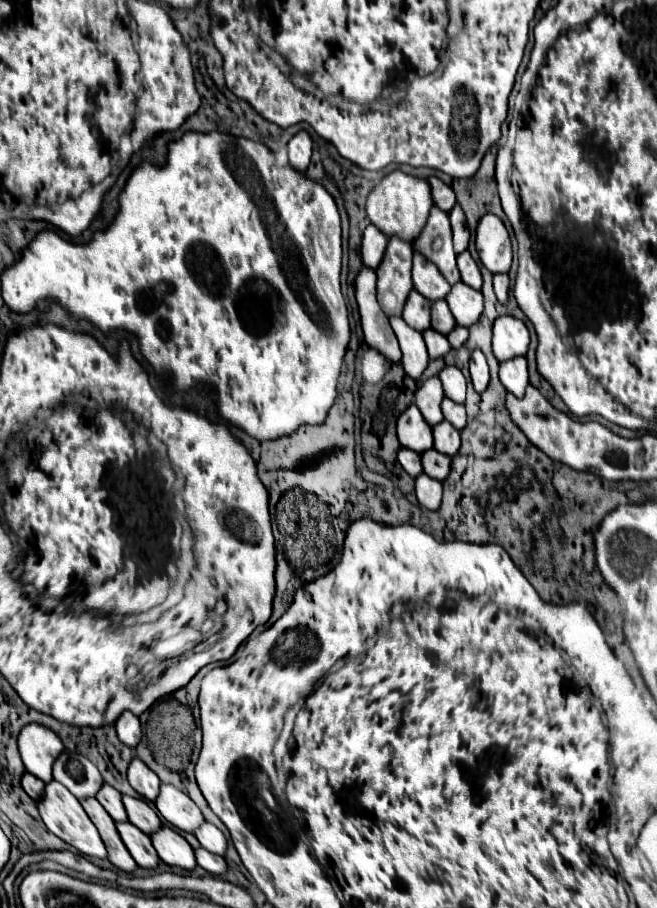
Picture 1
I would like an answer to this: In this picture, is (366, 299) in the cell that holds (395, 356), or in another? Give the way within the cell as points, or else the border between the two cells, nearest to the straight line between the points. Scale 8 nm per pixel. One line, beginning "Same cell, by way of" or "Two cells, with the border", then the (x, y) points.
Same cell, by way of (387, 349)

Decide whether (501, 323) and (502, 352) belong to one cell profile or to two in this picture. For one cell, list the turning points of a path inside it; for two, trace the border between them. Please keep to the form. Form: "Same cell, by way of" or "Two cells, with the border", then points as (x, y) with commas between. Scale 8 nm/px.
Same cell, by way of (502, 338)

